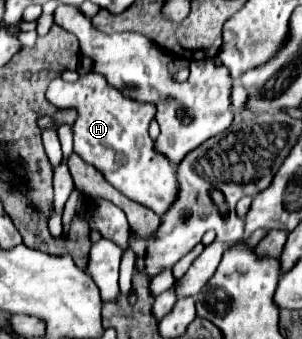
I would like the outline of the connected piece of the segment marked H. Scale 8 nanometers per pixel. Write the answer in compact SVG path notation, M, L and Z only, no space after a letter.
M85 74L73 84L57 78L49 84L45 97L57 108L77 108L79 116L72 125L75 132L73 152L87 164L101 170L109 184L131 200L151 208L159 216L165 212L165 208L169 208L169 204L173 204L173 196L177 194L177 178L173 176L171 162L167 162L167 156L155 150L149 136L149 122L155 116L151 104L125 100L121 92L109 88L101 76L93 74Z

